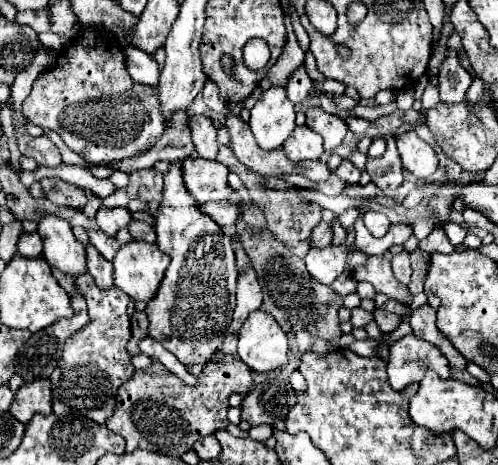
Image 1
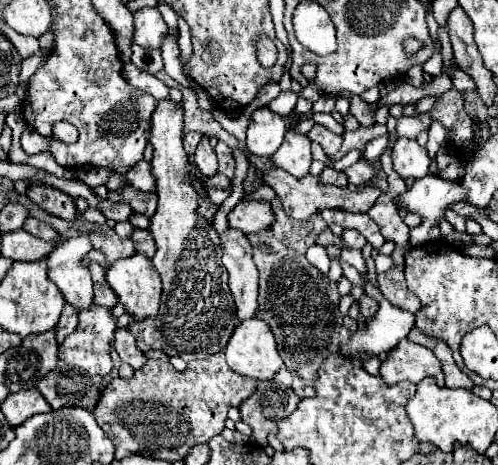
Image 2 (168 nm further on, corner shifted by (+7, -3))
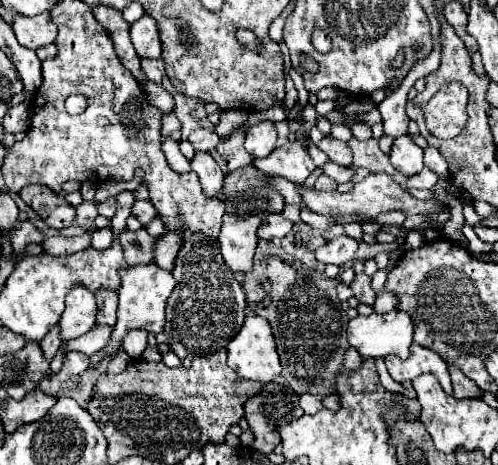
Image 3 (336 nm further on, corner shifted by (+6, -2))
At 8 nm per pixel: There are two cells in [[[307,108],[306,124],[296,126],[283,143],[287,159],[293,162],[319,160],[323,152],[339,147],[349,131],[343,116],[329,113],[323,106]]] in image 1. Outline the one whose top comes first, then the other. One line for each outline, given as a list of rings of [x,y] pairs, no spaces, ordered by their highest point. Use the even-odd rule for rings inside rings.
[[[309,106],[307,108],[305,111],[305,125],[320,134],[325,151],[332,152],[332,150],[340,146],[349,131],[346,121],[344,121],[343,116],[327,112],[327,110],[323,109],[323,106]]]
[[[296,126],[293,133],[283,143],[287,159],[290,161],[319,160],[325,152],[322,136],[308,126]]]

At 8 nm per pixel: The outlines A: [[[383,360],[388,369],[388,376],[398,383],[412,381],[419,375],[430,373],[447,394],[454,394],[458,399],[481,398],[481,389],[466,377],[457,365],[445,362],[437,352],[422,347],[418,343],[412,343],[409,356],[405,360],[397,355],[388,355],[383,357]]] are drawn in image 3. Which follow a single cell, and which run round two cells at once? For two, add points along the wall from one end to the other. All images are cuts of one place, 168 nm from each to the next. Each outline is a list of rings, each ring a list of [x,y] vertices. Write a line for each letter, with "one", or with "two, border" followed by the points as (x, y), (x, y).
A: two, border (447, 362), (446, 367), (453, 393)

